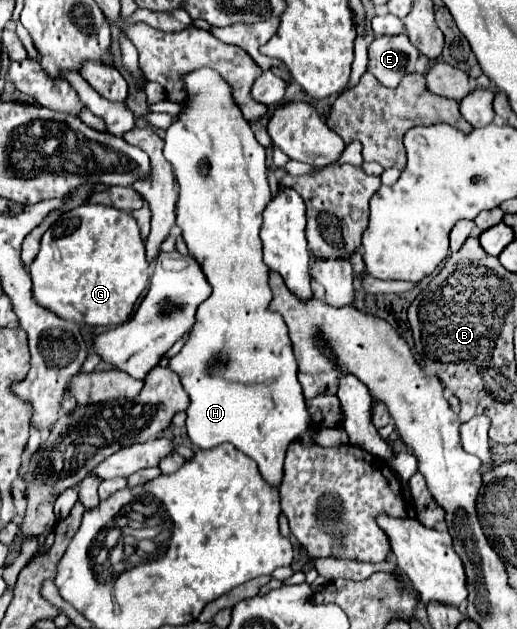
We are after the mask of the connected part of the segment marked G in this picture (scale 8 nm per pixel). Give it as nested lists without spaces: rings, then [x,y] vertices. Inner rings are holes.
[[[86,203],[62,215],[44,233],[40,241],[40,253],[30,265],[30,275],[34,285],[34,299],[42,307],[50,309],[52,313],[60,315],[66,321],[116,327],[128,319],[136,299],[146,289],[148,285],[146,269],[148,269],[146,249],[144,249],[144,241],[140,237],[136,219],[130,213],[118,211],[114,207]]]

